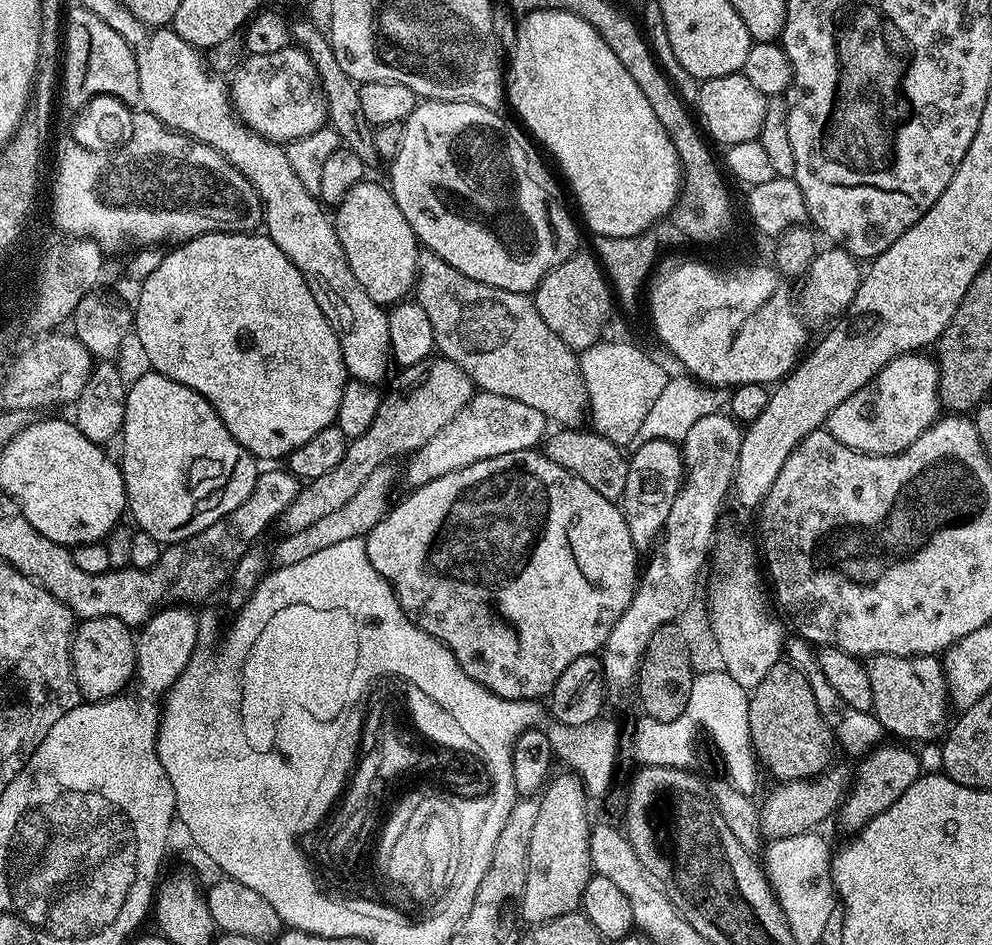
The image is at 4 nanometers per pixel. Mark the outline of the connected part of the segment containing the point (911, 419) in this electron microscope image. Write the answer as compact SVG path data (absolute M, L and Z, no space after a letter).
M909 354L894 358L874 379L866 382L862 390L850 394L846 402L839 404L828 415L826 431L838 438L842 446L850 446L871 456L896 456L902 450L906 450L928 427L936 423L942 412L940 369L934 360L926 360L923 356Z

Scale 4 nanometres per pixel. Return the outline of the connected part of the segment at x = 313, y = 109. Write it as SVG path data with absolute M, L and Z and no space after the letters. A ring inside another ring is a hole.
M293 44L277 53L250 54L230 82L229 99L236 116L260 137L278 145L314 133L327 123L323 81L309 53Z

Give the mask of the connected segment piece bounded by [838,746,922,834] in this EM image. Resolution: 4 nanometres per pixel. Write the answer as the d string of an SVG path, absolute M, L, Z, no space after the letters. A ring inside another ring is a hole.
M888 747L873 749L857 763L860 765L856 768L856 777L850 780L850 787L844 799L840 801L838 809L838 821L840 820L841 826L849 834L855 834L865 828L875 816L882 814L882 810L886 810L895 800L902 798L902 794L906 794L909 786L922 774L919 758L908 749L911 747Z

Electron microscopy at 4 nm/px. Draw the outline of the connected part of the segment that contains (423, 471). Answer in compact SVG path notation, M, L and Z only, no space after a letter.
M477 391L465 408L458 410L458 414L454 414L454 418L430 438L430 442L413 453L408 474L416 486L434 482L434 478L442 478L442 474L470 466L476 460L535 449L545 439L549 428L548 417L534 410L534 406L526 406L526 402L514 398L502 398L502 394Z

